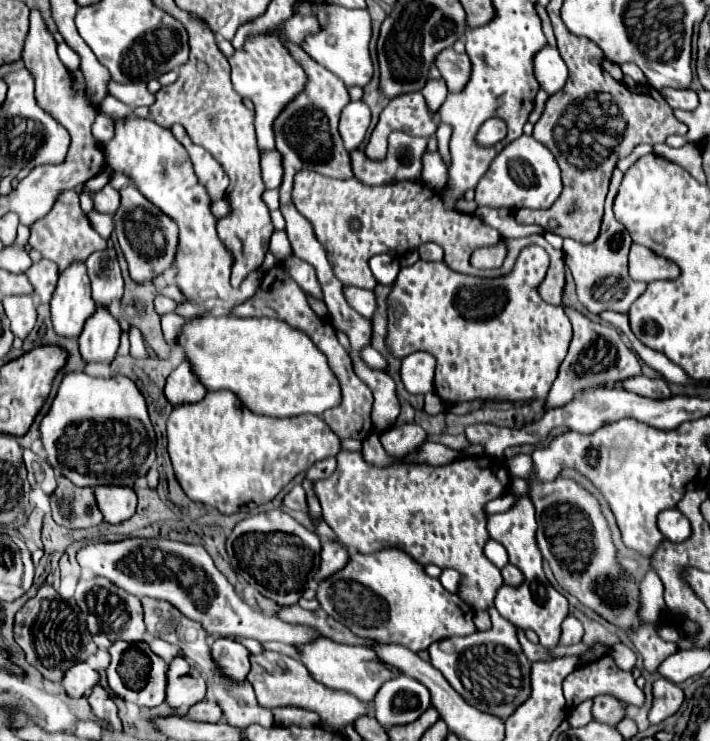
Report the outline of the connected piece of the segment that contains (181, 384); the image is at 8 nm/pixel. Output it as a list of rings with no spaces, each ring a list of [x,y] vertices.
[[[184,360],[170,376],[164,388],[164,396],[172,406],[200,402],[206,396],[206,388],[196,382],[196,376],[190,370],[190,364]]]

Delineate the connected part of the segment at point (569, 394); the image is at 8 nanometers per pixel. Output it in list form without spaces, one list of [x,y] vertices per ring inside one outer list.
[[[562,304],[566,316],[572,322],[574,328],[574,336],[570,340],[570,348],[568,354],[564,358],[564,362],[558,368],[558,376],[546,396],[546,406],[544,412],[560,408],[564,404],[568,404],[576,394],[588,390],[588,388],[596,388],[596,386],[616,386],[632,376],[642,374],[638,356],[622,342],[620,332],[616,328],[606,328],[598,322],[592,322],[590,318],[586,318],[582,312],[578,312],[574,306]]]

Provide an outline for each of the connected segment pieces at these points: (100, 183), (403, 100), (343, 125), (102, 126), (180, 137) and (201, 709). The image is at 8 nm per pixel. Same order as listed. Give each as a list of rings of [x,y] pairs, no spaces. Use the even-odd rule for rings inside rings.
[[[104,170],[104,172],[100,172],[100,174],[96,174],[96,178],[92,178],[92,182],[86,182],[84,186],[88,188],[88,190],[92,190],[92,192],[96,192],[96,190],[102,190],[104,186],[106,186],[106,182],[108,182],[108,176],[110,176],[110,172],[112,170]]]
[[[420,92],[400,94],[400,98],[396,96],[388,102],[364,148],[368,158],[372,160],[384,158],[388,146],[388,134],[392,130],[402,130],[410,136],[426,136],[426,138],[430,138],[436,132],[436,122],[434,118],[430,118],[428,106]]]
[[[350,102],[348,106],[344,106],[342,114],[340,114],[340,136],[344,140],[344,148],[348,152],[356,150],[360,146],[360,142],[366,136],[370,124],[370,110],[364,102]]]
[[[103,112],[98,114],[92,126],[94,139],[99,143],[107,143],[113,138],[114,133],[114,122],[112,118]]]
[[[174,124],[170,130],[172,130],[174,138],[188,150],[190,160],[192,160],[192,164],[194,164],[194,172],[196,172],[196,176],[198,176],[198,182],[206,186],[210,198],[212,198],[214,202],[220,200],[220,198],[224,198],[230,180],[220,164],[218,164],[218,162],[212,158],[212,155],[208,154],[204,148],[196,146],[196,144],[188,138],[186,130],[184,130],[180,124]]]
[[[198,702],[196,706],[192,706],[184,716],[196,720],[196,722],[218,722],[222,716],[222,710],[216,702]]]

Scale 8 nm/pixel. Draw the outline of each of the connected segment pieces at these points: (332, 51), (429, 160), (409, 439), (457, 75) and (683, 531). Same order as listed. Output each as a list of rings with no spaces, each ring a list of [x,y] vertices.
[[[324,4],[324,12],[328,20],[326,28],[320,28],[316,34],[308,34],[302,42],[302,50],[318,64],[332,70],[332,74],[336,74],[346,86],[368,84],[372,78],[372,60],[368,54],[372,30],[368,10],[350,10],[338,4]]]
[[[432,152],[432,154],[426,154],[424,156],[424,170],[422,170],[422,182],[428,184],[428,188],[432,190],[440,190],[444,188],[448,176],[446,176],[446,170],[444,170],[444,162],[440,160],[438,152]]]
[[[404,424],[400,428],[390,428],[380,436],[384,450],[394,456],[402,458],[414,452],[419,444],[426,439],[426,432],[417,424]]]
[[[446,48],[436,56],[434,64],[438,66],[442,78],[446,80],[448,90],[458,92],[466,86],[470,78],[470,60],[466,54],[458,54],[452,48]]]
[[[676,508],[662,510],[658,514],[658,526],[660,526],[660,532],[664,534],[664,538],[670,540],[670,542],[682,542],[690,536],[688,518]]]

